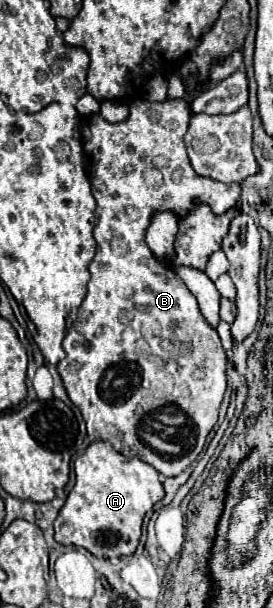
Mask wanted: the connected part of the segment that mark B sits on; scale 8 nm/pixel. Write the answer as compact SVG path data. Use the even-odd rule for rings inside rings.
M169 99L163 103L137 101L131 105L129 117L121 123L107 123L99 113L85 119L83 153L91 191L97 199L97 223L93 227L97 253L89 265L91 279L87 283L85 301L79 309L79 319L71 325L63 339L67 355L57 365L71 403L79 407L85 419L89 439L107 441L119 453L139 457L165 477L183 473L197 459L203 451L207 435L217 423L217 413L225 393L225 351L217 331L203 319L195 297L171 269L153 257L143 235L155 211L173 209L177 215L183 215L193 207L193 199L197 199L201 203L209 203L219 215L237 207L241 195L241 187L237 183L227 185L195 175L183 143L189 119L191 111L183 99ZM143 327L157 327L157 331L147 337ZM147 433L181 445L181 453L161 455L145 441Z

